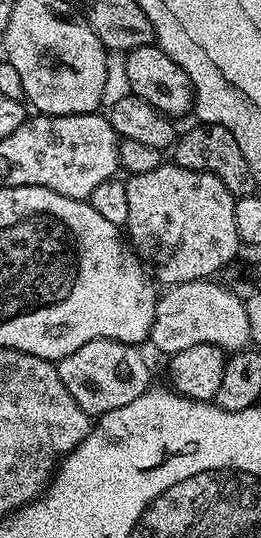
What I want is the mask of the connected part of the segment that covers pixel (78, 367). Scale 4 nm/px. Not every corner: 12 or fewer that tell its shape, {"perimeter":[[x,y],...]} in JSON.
{"perimeter":[[95,340],[56,369],[89,418],[148,391],[134,344]]}

